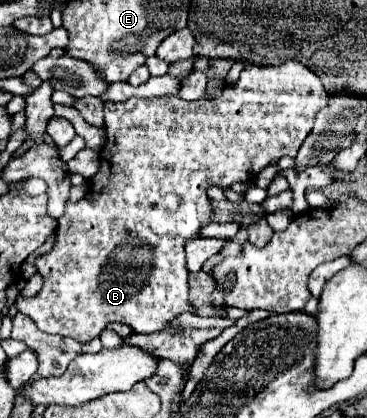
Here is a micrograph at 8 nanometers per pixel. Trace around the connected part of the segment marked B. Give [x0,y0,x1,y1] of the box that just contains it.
[16,62,328,344]

